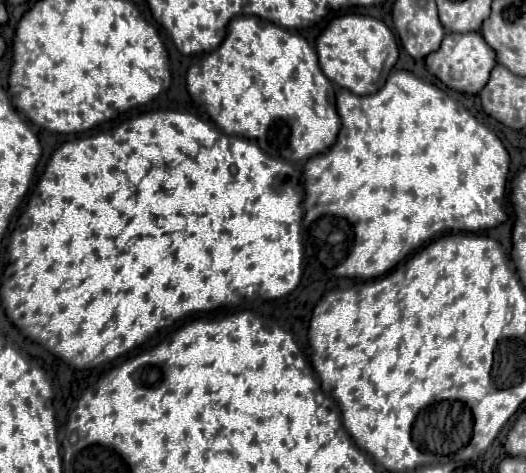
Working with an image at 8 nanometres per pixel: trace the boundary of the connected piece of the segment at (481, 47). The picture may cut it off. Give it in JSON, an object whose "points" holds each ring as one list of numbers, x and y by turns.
{"points":[[468,32,468,34,446,34,442,40,442,46,438,52,432,52,426,58,426,68,430,74,434,74,440,82,444,82,448,88,466,92,466,94,478,94,488,78,492,68,496,66,496,52,486,44,480,32]]}

